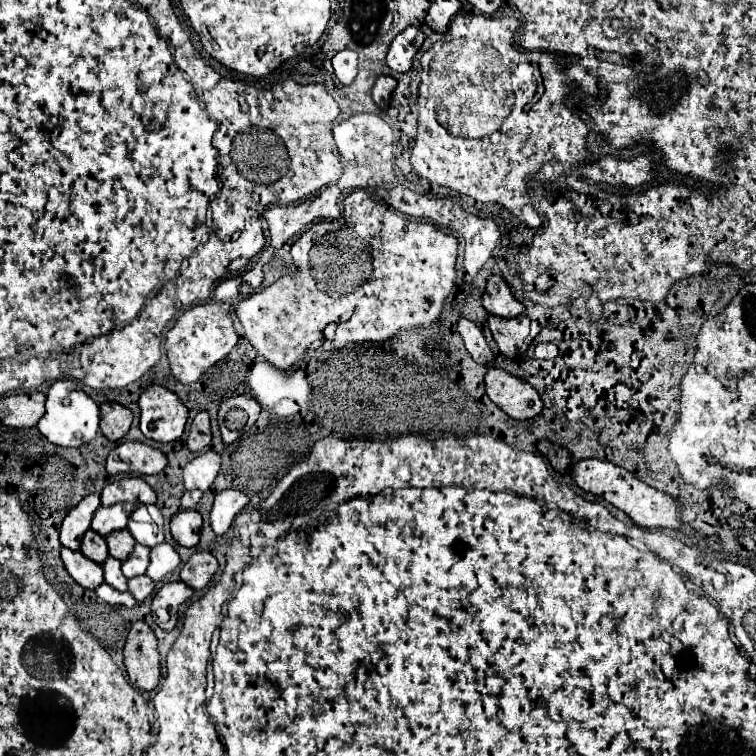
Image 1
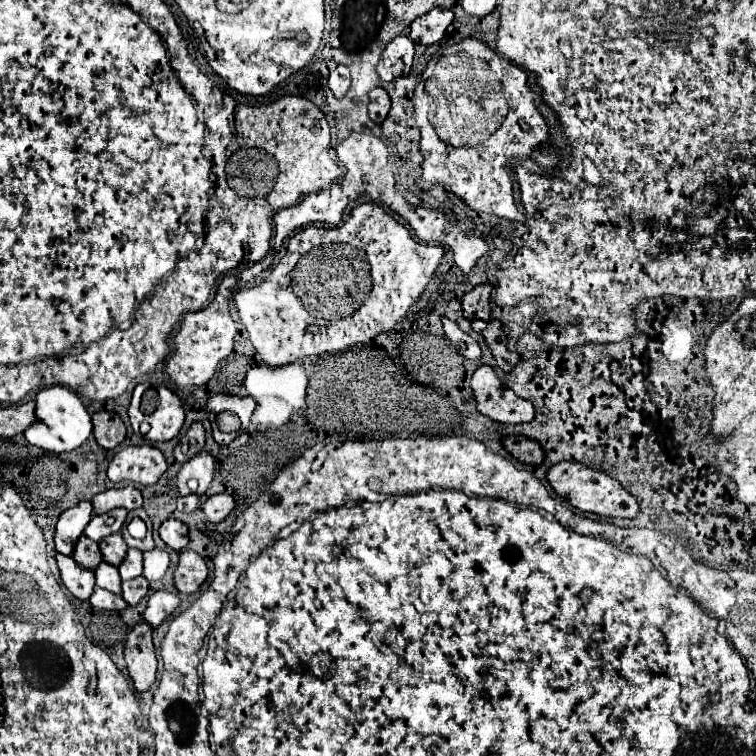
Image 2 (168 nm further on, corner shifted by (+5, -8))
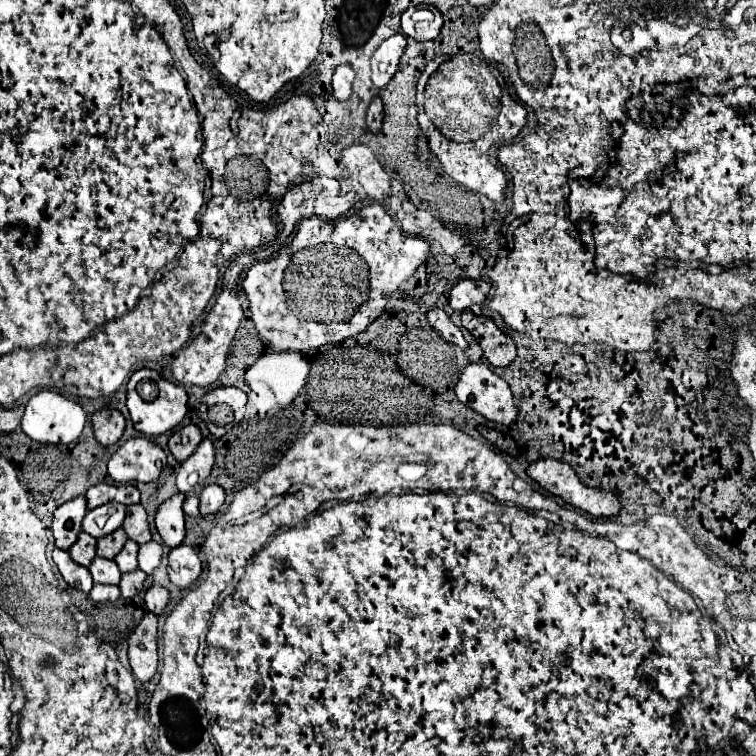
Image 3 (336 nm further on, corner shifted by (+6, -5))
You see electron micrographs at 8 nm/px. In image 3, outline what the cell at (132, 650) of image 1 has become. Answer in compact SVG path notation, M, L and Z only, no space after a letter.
M146 613L128 639L130 667L132 667L132 673L142 683L150 681L158 667L156 637L158 637L158 617L154 613Z

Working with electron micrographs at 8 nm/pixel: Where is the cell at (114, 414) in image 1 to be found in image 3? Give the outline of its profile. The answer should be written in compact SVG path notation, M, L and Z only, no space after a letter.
M102 409L92 415L92 427L94 437L100 445L112 445L116 443L124 433L124 417L116 409Z

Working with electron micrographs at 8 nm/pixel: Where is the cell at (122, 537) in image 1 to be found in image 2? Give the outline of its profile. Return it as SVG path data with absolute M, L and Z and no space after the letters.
M121 532L111 534L105 540L101 540L99 542L99 548L101 548L103 560L107 564L113 564L113 566L119 566L123 562L123 558L125 558L125 552L127 552L127 544L121 538Z

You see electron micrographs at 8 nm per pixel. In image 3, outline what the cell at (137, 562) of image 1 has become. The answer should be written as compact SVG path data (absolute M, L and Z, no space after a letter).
M126 541L126 545L122 547L122 551L114 557L114 561L118 563L120 571L126 573L126 571L134 571L138 569L138 561L136 561L136 555L138 555L138 543L134 541Z

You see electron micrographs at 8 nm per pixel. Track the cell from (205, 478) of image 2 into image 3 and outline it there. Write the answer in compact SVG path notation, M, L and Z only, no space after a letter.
M204 439L204 441L196 447L196 451L194 451L184 463L180 463L178 479L176 479L178 489L184 491L184 493L192 491L192 487L190 487L188 481L186 481L188 475L190 475L190 473L198 473L198 475L200 475L200 481L204 481L204 479L210 475L212 465L214 465L214 443L212 443L212 439Z

